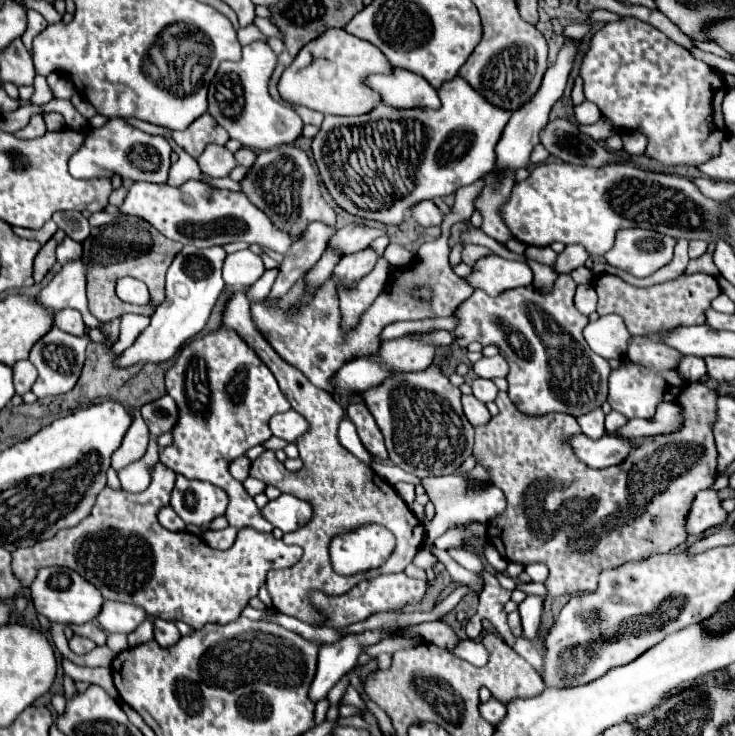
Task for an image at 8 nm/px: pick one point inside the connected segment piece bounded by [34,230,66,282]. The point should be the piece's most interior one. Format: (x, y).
(43, 262)

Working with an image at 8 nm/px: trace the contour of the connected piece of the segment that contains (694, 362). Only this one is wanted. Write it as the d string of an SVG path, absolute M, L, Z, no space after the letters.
M684 356L684 362L680 364L680 376L686 382L696 382L704 374L706 374L706 362L704 362L704 358Z

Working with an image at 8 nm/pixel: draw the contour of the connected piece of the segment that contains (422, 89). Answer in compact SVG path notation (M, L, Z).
M392 68L390 74L370 74L366 78L370 90L378 92L380 102L392 108L438 108L436 90L418 74Z

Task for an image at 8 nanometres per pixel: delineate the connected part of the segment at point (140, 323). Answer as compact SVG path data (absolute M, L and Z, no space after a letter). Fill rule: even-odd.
M122 316L120 318L120 335L112 346L112 352L119 355L130 347L149 323L150 318L146 316Z

